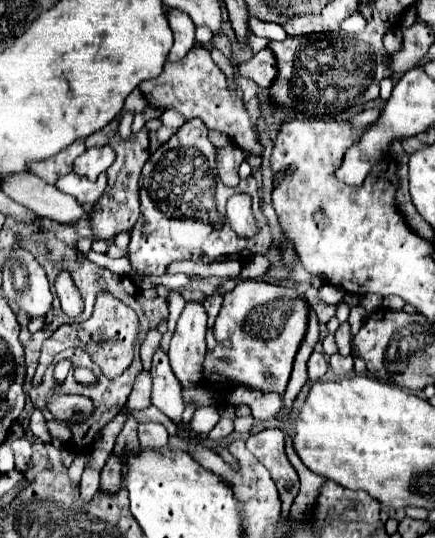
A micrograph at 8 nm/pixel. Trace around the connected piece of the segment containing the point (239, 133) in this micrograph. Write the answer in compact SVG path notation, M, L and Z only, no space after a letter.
M195 45L181 61L171 63L167 61L163 67L163 73L155 79L147 79L139 85L143 95L153 107L159 109L177 109L183 113L187 119L201 119L207 129L217 129L231 137L235 145L239 145L245 153L261 155L263 145L251 125L247 107L243 103L243 91L233 85L233 89L227 87L227 77L225 73L213 63L209 51L201 45Z

